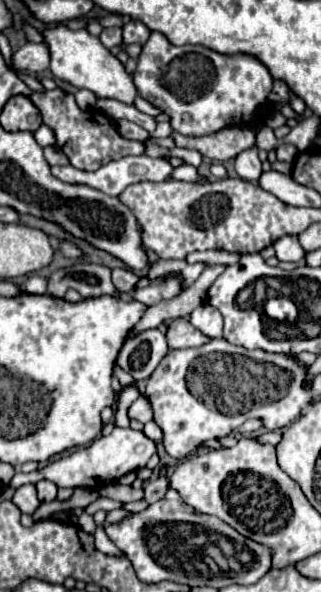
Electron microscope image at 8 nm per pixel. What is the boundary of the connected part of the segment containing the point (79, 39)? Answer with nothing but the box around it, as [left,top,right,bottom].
[44,24,138,104]

